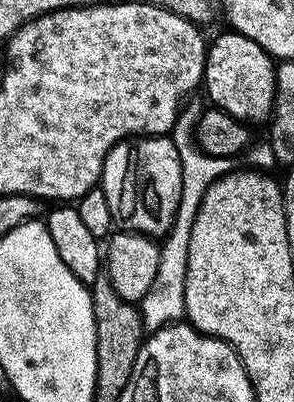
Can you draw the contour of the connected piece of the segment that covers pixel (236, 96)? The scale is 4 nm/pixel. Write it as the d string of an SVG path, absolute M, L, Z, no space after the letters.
M225 30L222 36L217 36L208 45L205 53L205 78L203 92L208 103L214 108L221 108L227 114L231 114L237 120L254 122L253 120L268 121L273 115L273 103L275 102L275 74L277 69L275 61L269 53L263 50L251 38L232 30Z

